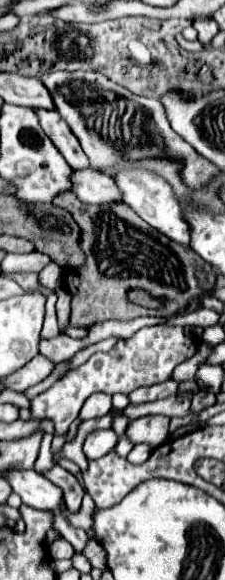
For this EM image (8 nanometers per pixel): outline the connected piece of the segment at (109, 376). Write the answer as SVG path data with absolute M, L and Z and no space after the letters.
M156 325L144 327L134 337L118 341L108 353L94 353L84 365L68 371L60 381L56 381L48 391L32 399L32 415L38 419L50 419L54 423L54 435L66 435L70 423L78 417L84 401L92 393L132 393L138 387L148 387L162 383L172 377L172 371L182 361L196 355L198 345L192 337L184 333L184 327Z

